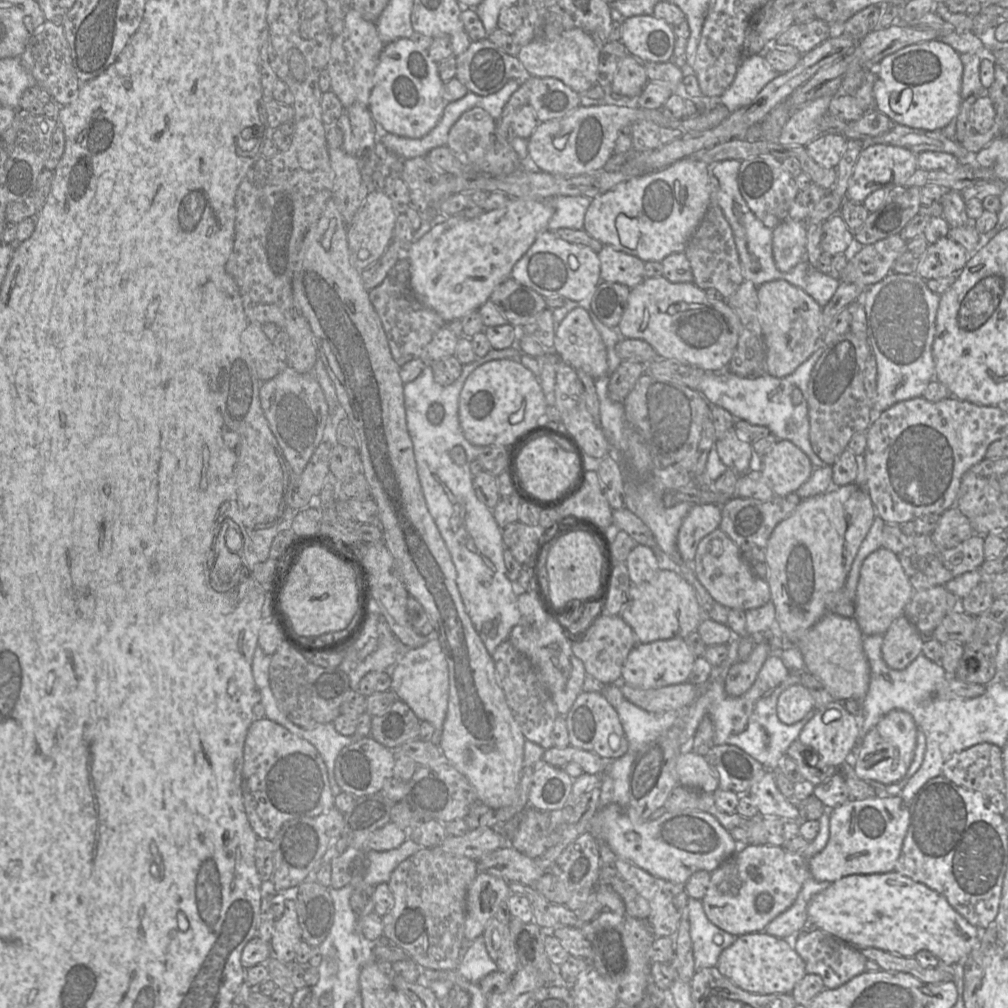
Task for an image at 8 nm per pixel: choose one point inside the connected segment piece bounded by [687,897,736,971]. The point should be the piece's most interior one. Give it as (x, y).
(708, 941)

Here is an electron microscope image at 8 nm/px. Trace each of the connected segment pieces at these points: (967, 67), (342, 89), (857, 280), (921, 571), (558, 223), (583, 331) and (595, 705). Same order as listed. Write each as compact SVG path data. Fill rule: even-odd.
M953 32L953 33L950 33L948 35L945 35L939 39L935 39L935 40L940 40L946 44L948 44L949 46L951 46L955 51L957 51L959 54L960 54L960 59L961 59L961 62L963 64L963 76L962 76L962 86L961 86L961 98L964 100L966 99L967 97L969 97L970 95L976 95L976 96L979 96L980 94L983 94L983 93L986 93L986 90L983 88L983 85L981 83L981 80L980 80L980 63L981 63L981 60L983 58L983 56L985 54L988 54L988 41L986 39L986 37L979 37L977 35L975 35L974 33L972 32Z
M351 8L345 17L343 31L333 39L327 64L331 91L338 97L345 110L354 103L369 105L375 70L384 47L375 24L365 20Z
M895 234L875 243L864 245L860 250L853 250L846 267L838 274L839 281L867 288L881 281L892 272L893 264L904 251L906 244L907 241L900 234Z
M885 523L882 531L882 547L896 554L914 591L916 591L945 585L965 572L979 569L985 561L984 537L973 534L957 546L945 549L938 547L933 542L931 535L906 535L902 532L900 525Z
M555 196L547 200L555 212L548 223L548 229L584 229L585 214L592 201L585 196Z
M583 307L571 310L556 328L554 349L559 358L575 370L582 370L593 379L608 368L607 349Z
M581 692L565 716L570 745L611 761L626 754L628 741L618 713L600 692Z

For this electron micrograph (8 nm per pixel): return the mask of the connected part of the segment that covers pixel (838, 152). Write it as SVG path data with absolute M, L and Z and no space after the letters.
M841 133L822 134L805 147L809 156L825 168L836 168L847 145L848 139Z

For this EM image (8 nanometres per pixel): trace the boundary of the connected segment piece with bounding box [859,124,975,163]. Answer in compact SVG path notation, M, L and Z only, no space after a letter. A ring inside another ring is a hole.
M895 124L887 132L873 138L859 139L866 144L888 144L903 147L918 154L923 151L946 152L954 155L960 163L973 161L975 154L966 150L960 142L947 138L942 130L925 130Z

